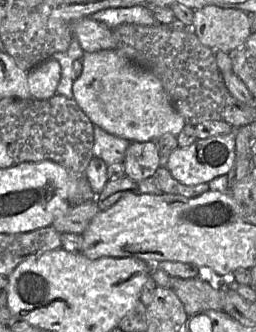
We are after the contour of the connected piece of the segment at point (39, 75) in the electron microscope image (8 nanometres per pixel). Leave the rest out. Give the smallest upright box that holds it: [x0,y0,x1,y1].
[28,58,61,100]

